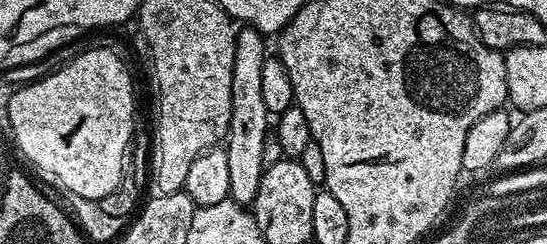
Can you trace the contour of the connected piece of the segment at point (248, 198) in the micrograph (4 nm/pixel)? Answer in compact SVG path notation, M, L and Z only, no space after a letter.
M242 26L235 41L235 65L231 69L231 121L223 149L227 153L227 166L231 172L229 198L239 206L248 208L259 193L259 181L265 171L263 141L271 134L271 116L263 101L262 74L266 36L253 27Z

